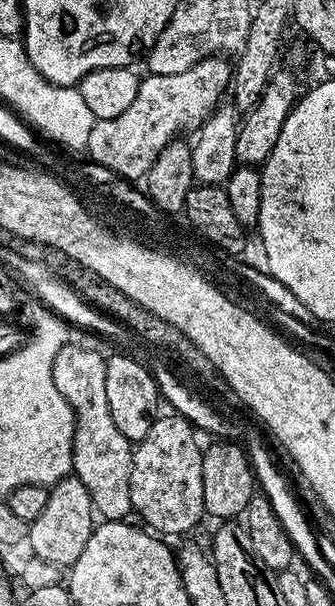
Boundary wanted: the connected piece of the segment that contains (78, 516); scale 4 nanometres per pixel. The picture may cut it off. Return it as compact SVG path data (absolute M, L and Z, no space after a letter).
M74 475L57 481L50 488L47 505L27 529L25 541L32 556L58 567L73 565L90 539L93 530L91 515L93 516L91 499L82 481Z

